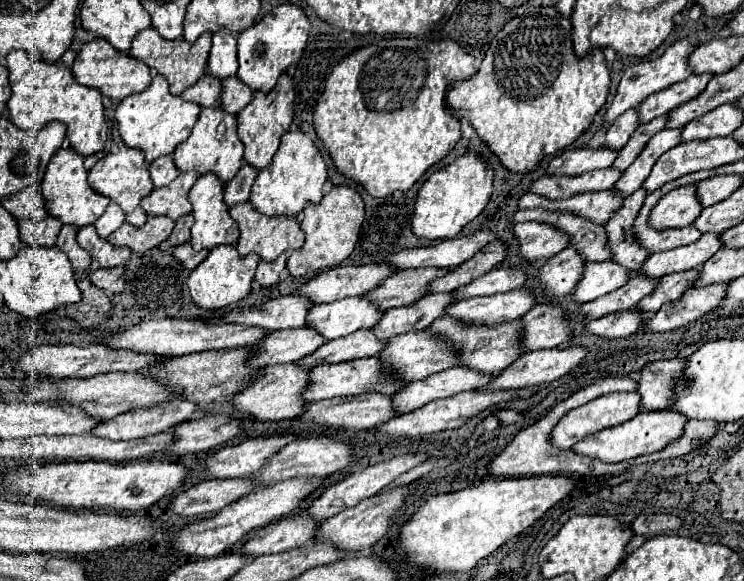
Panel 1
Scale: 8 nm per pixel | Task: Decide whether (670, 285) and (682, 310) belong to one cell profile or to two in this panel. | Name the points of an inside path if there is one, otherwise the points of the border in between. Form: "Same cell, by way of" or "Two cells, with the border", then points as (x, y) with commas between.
Two cells, with the border (645, 315), (655, 314), (667, 303), (680, 301), (683, 295), (686, 295), (686, 292), (694, 288), (695, 285)

